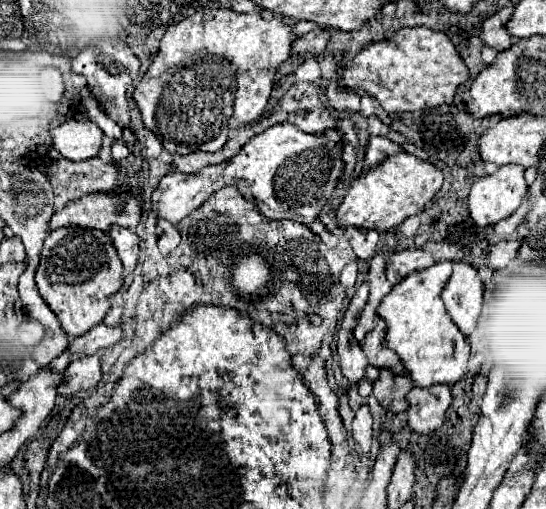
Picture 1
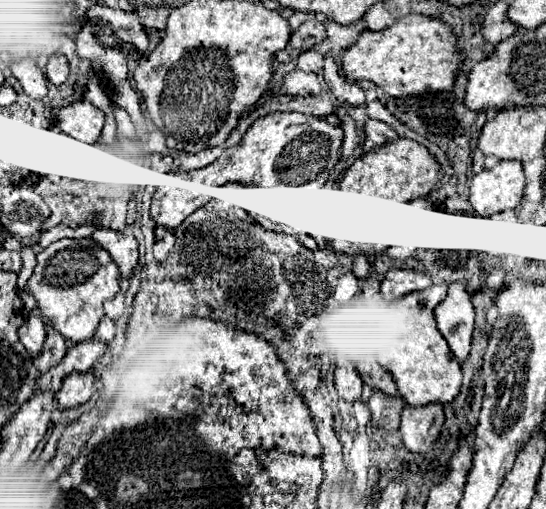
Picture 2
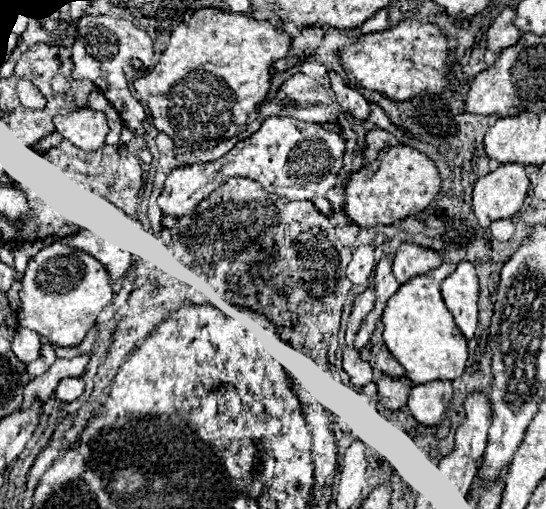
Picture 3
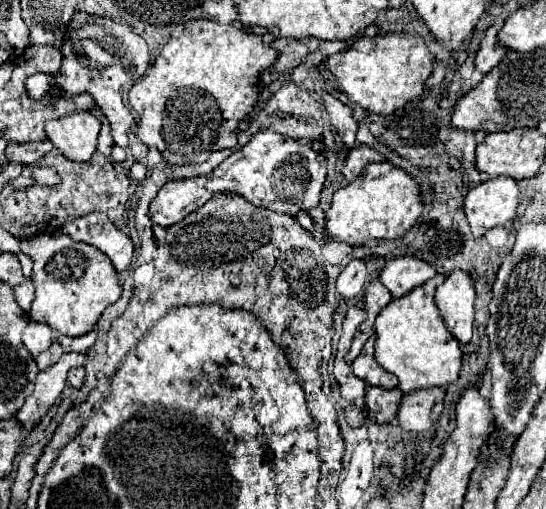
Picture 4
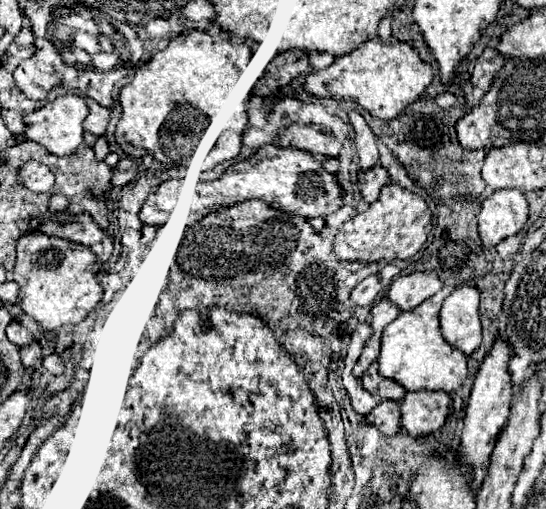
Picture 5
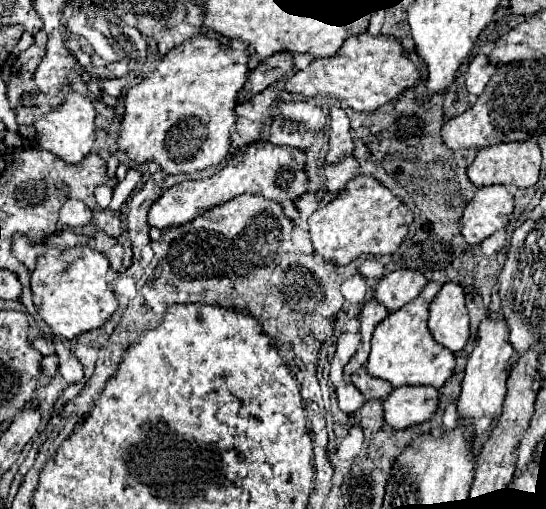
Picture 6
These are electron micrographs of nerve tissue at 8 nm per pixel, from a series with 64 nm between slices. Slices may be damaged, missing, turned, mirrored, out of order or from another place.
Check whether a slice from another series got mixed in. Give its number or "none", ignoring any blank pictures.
none

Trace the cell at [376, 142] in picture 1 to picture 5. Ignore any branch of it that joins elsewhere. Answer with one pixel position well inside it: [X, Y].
[371, 182]

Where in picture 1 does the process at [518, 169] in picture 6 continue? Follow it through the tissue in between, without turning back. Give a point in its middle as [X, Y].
[515, 140]

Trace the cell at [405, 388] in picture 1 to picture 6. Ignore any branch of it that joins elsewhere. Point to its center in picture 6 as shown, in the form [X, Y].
[371, 417]

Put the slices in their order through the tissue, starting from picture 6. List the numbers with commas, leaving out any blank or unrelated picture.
6, 5, 4, 3, 2, 1

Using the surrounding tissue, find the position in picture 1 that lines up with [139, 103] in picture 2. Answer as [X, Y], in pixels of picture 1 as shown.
[135, 119]

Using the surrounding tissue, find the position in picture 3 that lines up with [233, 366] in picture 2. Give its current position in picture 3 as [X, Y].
[235, 355]

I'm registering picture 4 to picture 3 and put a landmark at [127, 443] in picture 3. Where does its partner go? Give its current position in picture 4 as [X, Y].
[136, 432]

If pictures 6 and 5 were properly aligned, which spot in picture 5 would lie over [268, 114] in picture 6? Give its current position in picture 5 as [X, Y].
[281, 120]

